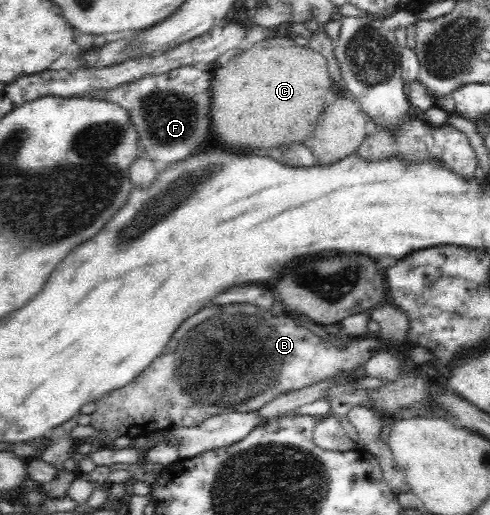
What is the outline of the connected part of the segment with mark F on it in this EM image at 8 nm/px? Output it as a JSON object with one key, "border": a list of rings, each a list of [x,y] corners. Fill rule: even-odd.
{"border":[[[182,66],[170,69],[166,73],[158,75],[146,75],[136,81],[126,81],[112,89],[94,89],[94,93],[86,97],[97,97],[98,99],[111,101],[120,107],[127,109],[131,115],[132,123],[135,125],[139,137],[139,150],[153,161],[164,161],[173,163],[187,158],[198,146],[204,137],[211,131],[210,121],[210,87],[213,80],[212,72],[199,71],[193,66]]]}

